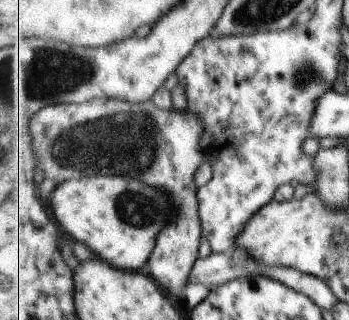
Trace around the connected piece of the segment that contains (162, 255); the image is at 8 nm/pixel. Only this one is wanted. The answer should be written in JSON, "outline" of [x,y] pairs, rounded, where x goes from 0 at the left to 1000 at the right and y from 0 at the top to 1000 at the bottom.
{"outline":[[[275,306],[241,322],[172,322],[132,331],[89,369],[86,425],[103,475],[100,506],[86,519],[109,538],[112,563],[160,563],[163,572],[195,559],[261,553],[275,547],[370,547],[401,556],[401,569],[464,594],[501,647],[493,691],[453,731],[447,775],[424,813],[424,838],[458,888],[516,925],[527,919],[556,825],[570,813],[573,763],[579,763],[582,694],[573,681],[573,584],[562,575],[562,534],[585,506],[587,469],[573,456],[579,419],[593,413],[585,369],[556,356],[542,334],[516,347],[501,338],[464,344],[438,309],[424,319],[384,322],[338,306]]]}

